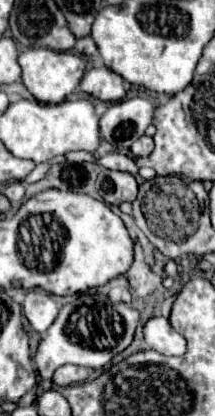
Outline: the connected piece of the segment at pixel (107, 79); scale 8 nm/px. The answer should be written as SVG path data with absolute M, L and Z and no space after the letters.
M107 67L85 71L79 89L101 101L121 101L125 97L123 79Z

